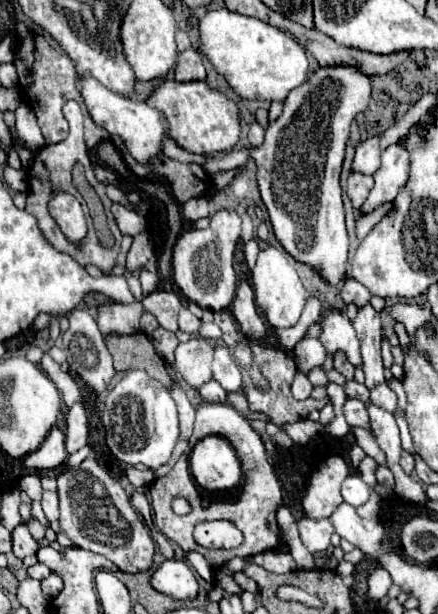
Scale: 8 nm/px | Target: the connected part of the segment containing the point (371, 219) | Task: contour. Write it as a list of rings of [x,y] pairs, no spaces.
[[[387,202],[387,204],[381,204],[375,212],[361,216],[359,222],[357,222],[357,238],[365,238],[365,236],[375,228],[375,224],[377,224],[383,216],[387,216],[387,212],[391,212],[391,208],[393,208],[393,202]]]

